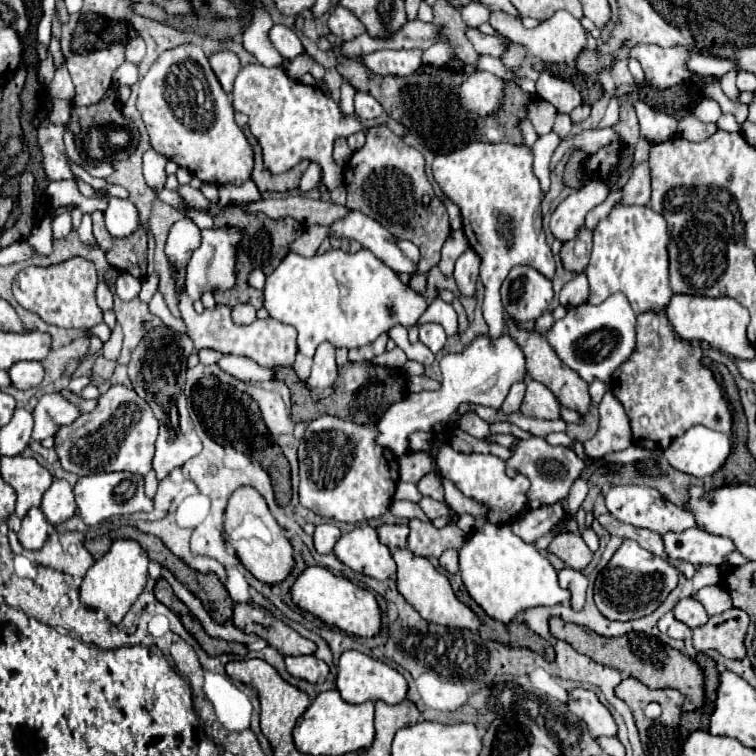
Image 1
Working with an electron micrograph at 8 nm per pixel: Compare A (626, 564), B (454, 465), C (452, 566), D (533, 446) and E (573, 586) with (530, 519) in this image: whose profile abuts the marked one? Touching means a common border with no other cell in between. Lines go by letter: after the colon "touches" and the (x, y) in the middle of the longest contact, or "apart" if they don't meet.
A: apart
B: touches (519, 517)
C: apart
D: touches (546, 505)
E: apart

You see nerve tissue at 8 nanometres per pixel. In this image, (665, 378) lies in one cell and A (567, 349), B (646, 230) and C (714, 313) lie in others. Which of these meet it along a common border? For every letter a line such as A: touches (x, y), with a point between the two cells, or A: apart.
A: touches (630, 354)
B: touches (650, 311)
C: touches (674, 330)

